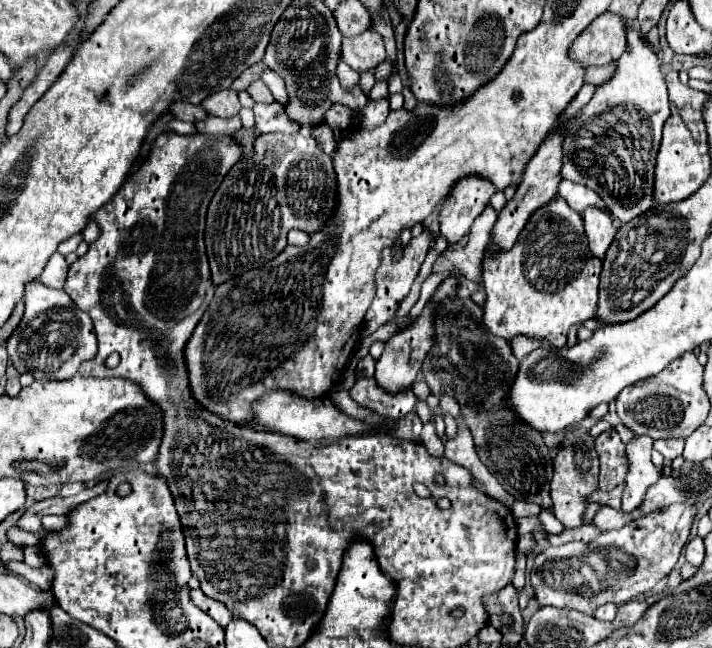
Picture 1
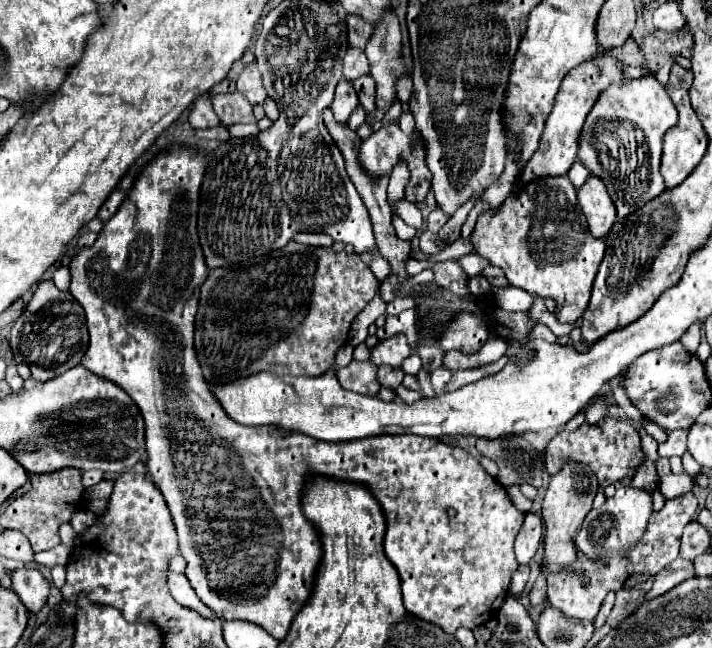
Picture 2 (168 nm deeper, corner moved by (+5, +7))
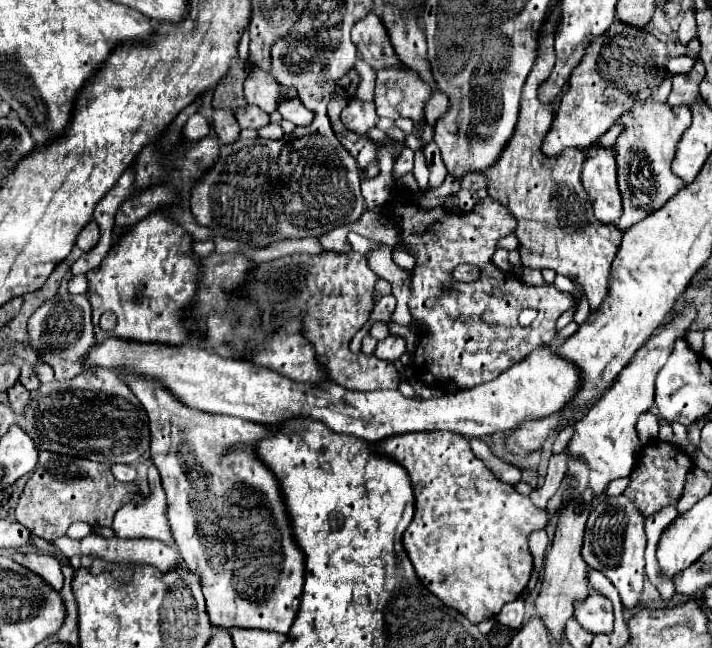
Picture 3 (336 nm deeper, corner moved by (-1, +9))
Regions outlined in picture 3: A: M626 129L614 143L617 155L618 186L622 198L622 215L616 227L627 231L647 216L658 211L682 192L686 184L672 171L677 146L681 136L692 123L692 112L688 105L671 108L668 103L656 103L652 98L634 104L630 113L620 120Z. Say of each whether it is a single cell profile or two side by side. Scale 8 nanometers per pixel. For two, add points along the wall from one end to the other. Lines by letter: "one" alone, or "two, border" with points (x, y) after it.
A: one

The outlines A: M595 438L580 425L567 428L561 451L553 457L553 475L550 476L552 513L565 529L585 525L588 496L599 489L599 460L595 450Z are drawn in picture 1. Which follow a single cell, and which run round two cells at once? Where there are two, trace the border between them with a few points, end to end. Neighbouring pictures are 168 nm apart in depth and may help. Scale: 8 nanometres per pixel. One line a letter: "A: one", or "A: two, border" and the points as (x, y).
A: one

